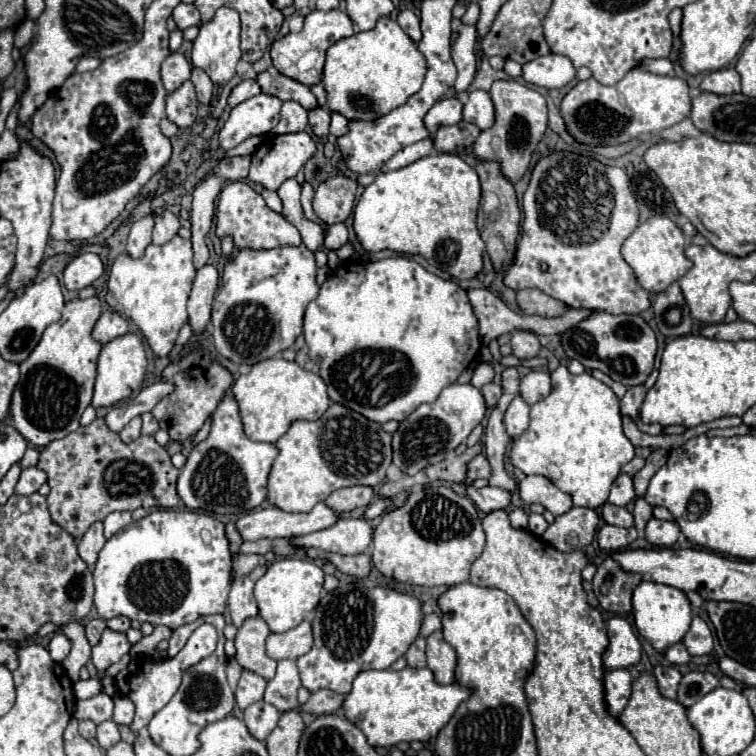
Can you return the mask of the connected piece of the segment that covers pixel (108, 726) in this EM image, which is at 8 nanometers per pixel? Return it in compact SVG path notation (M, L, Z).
M112 720L102 722L102 724L98 726L98 736L96 736L96 740L98 740L98 744L100 744L104 750L112 748L114 744L118 744L118 742L120 742L118 726L116 726Z

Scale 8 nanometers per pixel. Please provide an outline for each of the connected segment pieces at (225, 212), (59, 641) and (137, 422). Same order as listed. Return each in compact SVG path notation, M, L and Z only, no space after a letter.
M228 182L220 190L220 196L218 196L218 202L216 202L216 236L218 238L230 236L234 240L234 248L238 248L238 250L244 250L244 248L250 248L250 250L272 250L272 248L280 248L280 246L300 246L302 244L300 232L296 230L296 226L292 226L282 214L270 210L266 206L264 198L260 194L256 194L246 182Z
M54 634L50 644L48 644L48 652L50 652L52 660L62 662L70 652L70 640L64 634Z
M140 416L132 418L132 420L124 426L124 430L120 432L120 438L122 438L124 442L132 442L132 440L136 440L136 438L140 436L140 426L142 426L142 418L140 418Z

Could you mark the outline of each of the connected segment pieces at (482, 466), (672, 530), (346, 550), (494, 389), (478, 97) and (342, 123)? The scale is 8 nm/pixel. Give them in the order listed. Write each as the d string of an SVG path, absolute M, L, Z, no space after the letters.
M484 454L476 456L476 460L472 460L472 464L468 464L468 478L476 480L476 478L488 478L492 474L490 462Z
M652 518L646 524L646 540L660 548L674 546L678 540L678 534L680 534L680 528L676 522L662 522L662 520Z
M338 516L338 522L330 528L304 534L290 536L290 544L298 548L322 548L326 552L338 554L360 554L372 542L372 524L368 520Z
M490 382L490 384L486 384L484 388L482 388L482 396L484 396L484 400L486 400L486 406L494 406L496 404L496 400L500 398L500 392L502 392L502 388L498 386L498 384L494 384L494 382Z
M484 90L470 92L468 102L464 104L464 110L462 110L462 118L466 122L476 124L480 130L490 128L492 120L494 120L494 108L492 108L492 100L490 100L488 92L484 92Z
M332 112L330 116L332 116L332 122L330 122L330 134L340 136L340 132L344 132L348 120L346 120L342 114L338 114L338 112Z

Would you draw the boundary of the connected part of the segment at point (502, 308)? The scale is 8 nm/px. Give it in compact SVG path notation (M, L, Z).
M472 288L468 290L468 298L470 298L470 304L474 308L474 316L478 318L478 334L480 334L480 340L482 344L490 344L492 340L500 338L502 334L508 334L510 330L532 330L534 334L564 334L568 328L576 326L580 320L584 320L584 316L590 316L588 310L568 310L564 316L558 316L558 318L542 318L542 316L526 316L526 314L518 314L518 312L512 312L498 296L494 296L492 292L488 292L486 288Z

